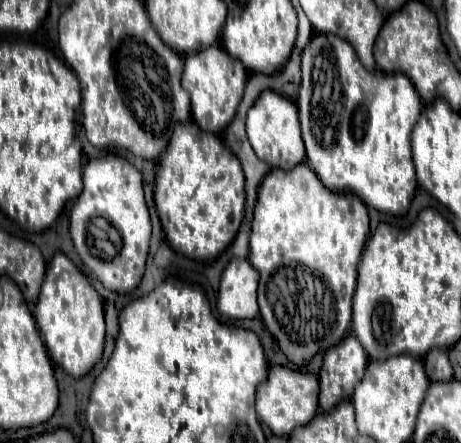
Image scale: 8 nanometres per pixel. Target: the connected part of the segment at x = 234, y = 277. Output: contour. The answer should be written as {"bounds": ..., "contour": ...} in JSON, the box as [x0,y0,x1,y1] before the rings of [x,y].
{"bounds":[217,258,259,320],"contour":[[[233,258],[221,276],[217,298],[219,314],[233,320],[253,318],[259,312],[257,284],[259,274],[253,270],[251,262],[247,258]]]}

